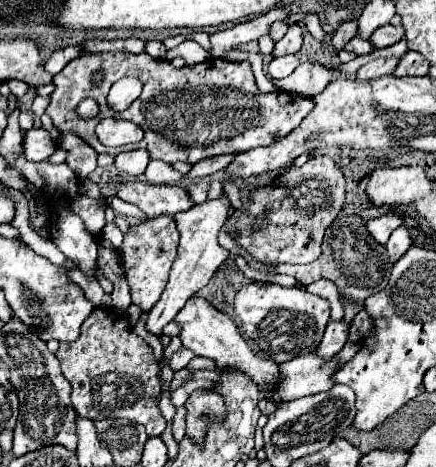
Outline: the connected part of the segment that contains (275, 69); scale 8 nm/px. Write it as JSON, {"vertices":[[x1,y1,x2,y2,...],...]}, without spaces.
{"vertices":[[281,56,281,58,275,58,269,62,269,68,267,68,267,74,271,78,285,78,289,74,293,74,293,70,301,64,299,56]]}

